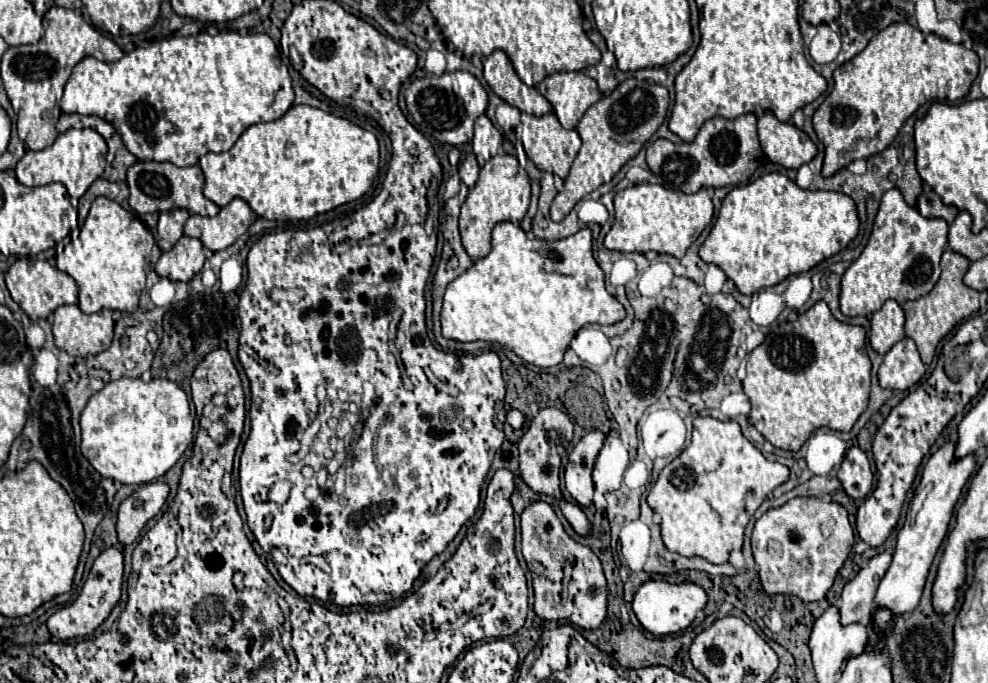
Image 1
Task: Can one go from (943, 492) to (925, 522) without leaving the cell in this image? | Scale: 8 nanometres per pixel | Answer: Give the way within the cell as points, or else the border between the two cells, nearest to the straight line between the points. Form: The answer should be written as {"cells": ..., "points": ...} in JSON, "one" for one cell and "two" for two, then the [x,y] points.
{"cells":"one","points":[[932,501],[924,520]]}

